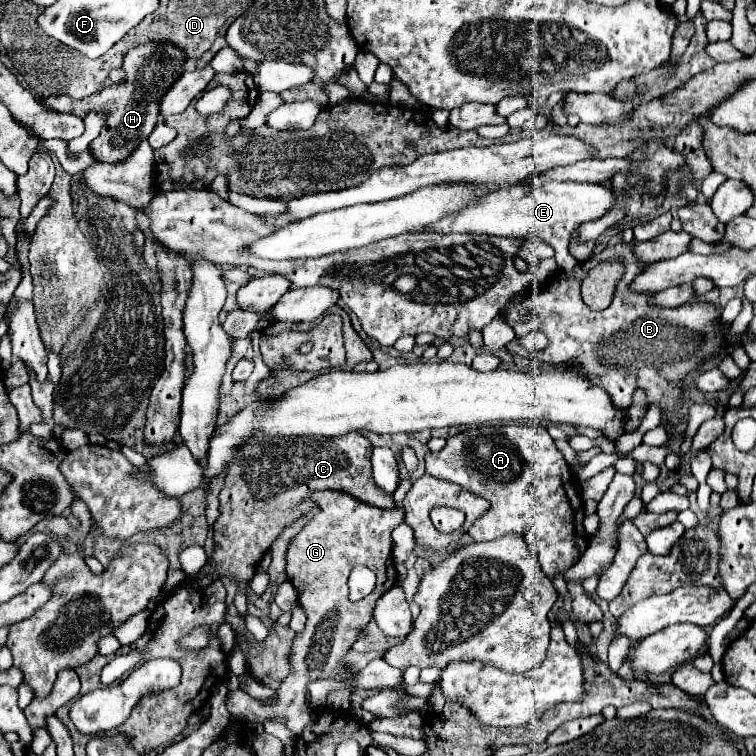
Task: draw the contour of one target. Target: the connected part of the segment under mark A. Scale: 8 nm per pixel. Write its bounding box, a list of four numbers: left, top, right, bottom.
[426,426,588,578]

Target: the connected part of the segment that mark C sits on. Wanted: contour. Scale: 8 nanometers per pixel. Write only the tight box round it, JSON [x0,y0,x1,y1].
[192,432,396,586]

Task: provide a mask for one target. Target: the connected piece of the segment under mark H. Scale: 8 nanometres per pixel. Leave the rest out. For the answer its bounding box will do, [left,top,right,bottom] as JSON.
[46,44,186,162]

